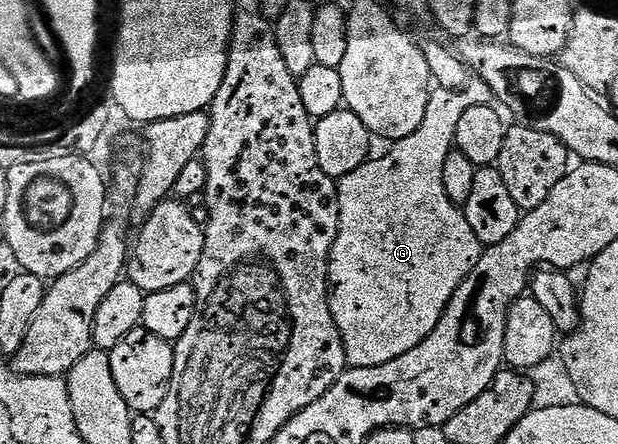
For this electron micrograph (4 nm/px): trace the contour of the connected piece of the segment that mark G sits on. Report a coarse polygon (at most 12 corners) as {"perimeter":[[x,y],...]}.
{"perimeter":[[489,85],[338,180],[327,296],[351,367],[417,349],[483,256],[445,157]]}

